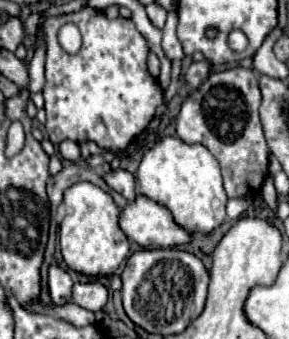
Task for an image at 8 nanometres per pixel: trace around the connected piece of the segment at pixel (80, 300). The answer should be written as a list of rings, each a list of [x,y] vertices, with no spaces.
[[[90,281],[90,283],[76,283],[72,301],[92,313],[102,311],[106,301],[108,301],[108,291],[100,281]]]

